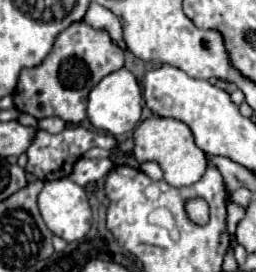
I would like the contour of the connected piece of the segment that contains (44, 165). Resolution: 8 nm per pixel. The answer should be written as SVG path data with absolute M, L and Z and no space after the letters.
M67 125L61 133L47 133L47 131L39 131L33 145L27 151L29 163L27 163L27 171L33 173L37 179L61 179L67 177L73 169L73 163L91 147L103 147L103 149L115 149L117 147L117 139L109 133L101 133L101 131L89 131L81 125Z

